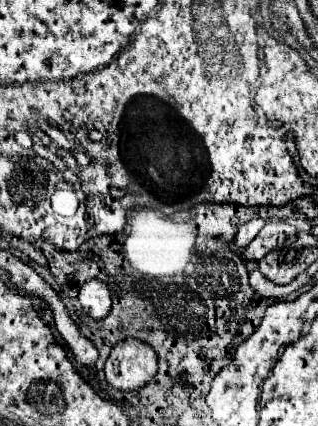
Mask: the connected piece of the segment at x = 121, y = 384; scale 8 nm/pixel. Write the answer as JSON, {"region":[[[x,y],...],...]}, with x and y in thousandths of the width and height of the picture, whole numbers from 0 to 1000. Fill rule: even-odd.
{"region":[[[425,791],[374,800],[330,847],[330,885],[362,913],[412,918],[450,908],[494,876],[487,819]]]}

